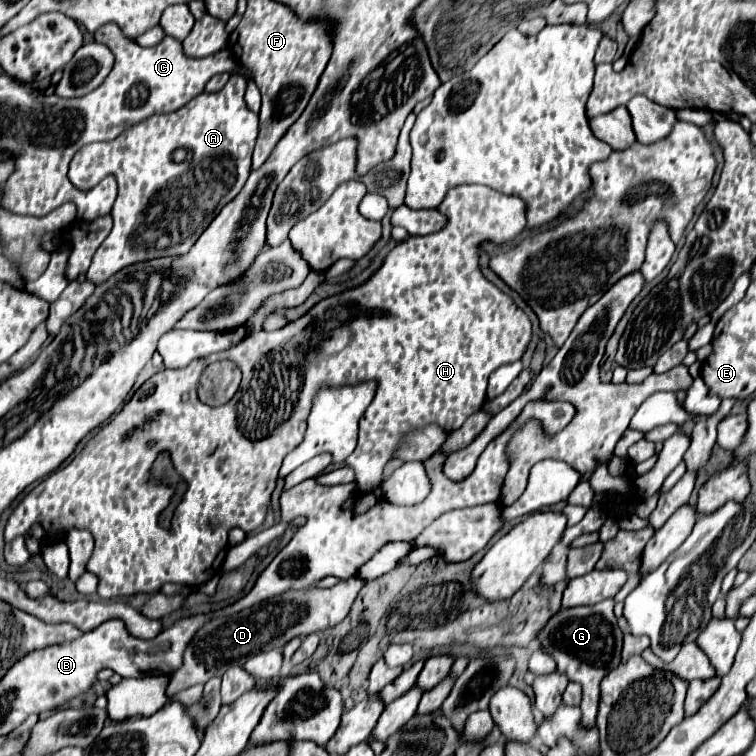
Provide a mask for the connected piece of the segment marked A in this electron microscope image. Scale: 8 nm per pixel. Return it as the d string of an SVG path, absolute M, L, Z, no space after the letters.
M231 75L227 85L217 93L201 93L175 113L153 115L147 121L133 125L113 141L85 145L75 153L69 179L81 190L89 190L104 177L115 175L119 193L113 205L113 229L109 237L99 245L93 263L87 271L87 279L93 285L105 283L121 269L165 255L185 255L217 213L241 191L251 173L251 153L257 139L259 115L253 113L243 95L247 81L241 75Z

